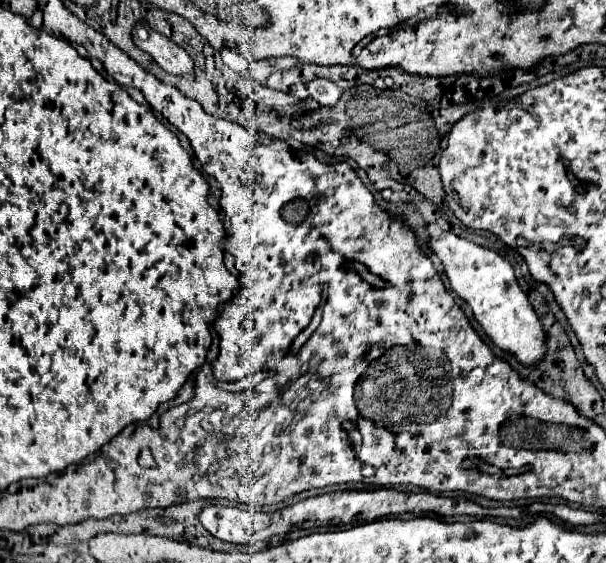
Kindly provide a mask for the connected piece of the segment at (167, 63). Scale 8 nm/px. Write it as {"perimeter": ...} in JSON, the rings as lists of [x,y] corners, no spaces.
{"perimeter":[[[150,35],[148,43],[140,43],[136,41],[136,45],[150,53],[154,57],[154,61],[172,75],[188,75],[194,72],[194,62],[192,58],[180,49],[176,43],[172,43],[170,39],[166,39],[164,35]]]}

